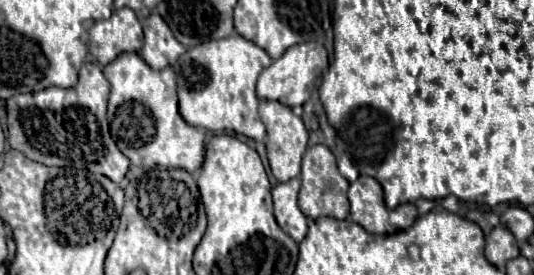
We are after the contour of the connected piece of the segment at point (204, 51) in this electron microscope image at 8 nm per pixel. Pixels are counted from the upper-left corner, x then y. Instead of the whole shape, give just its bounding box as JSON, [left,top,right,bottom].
[177,35,271,141]

